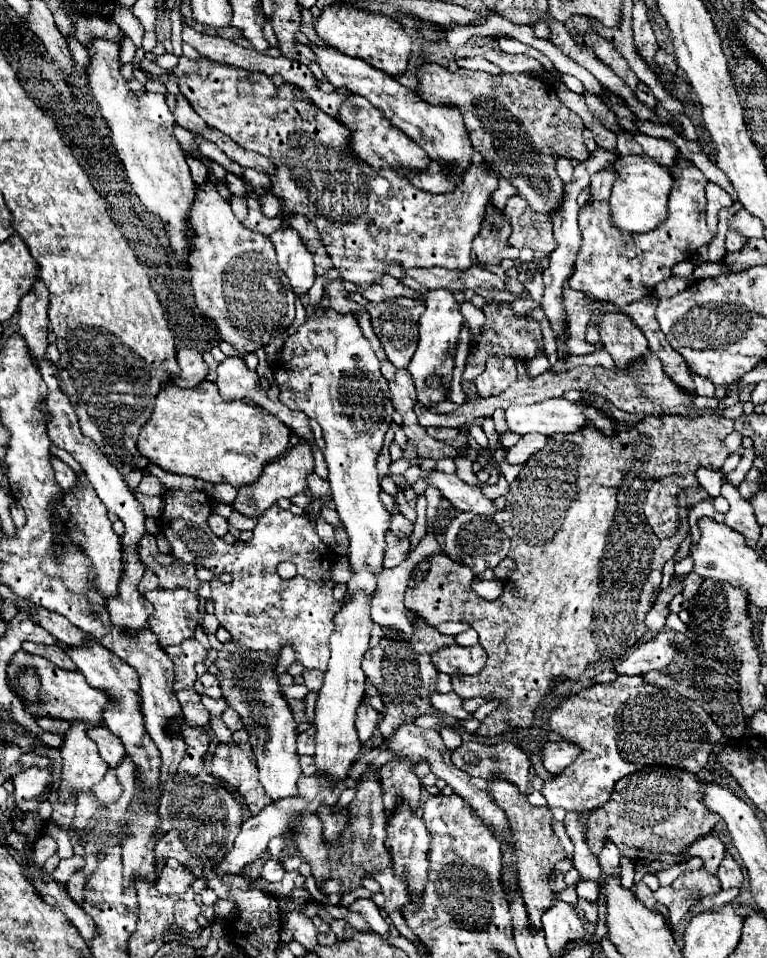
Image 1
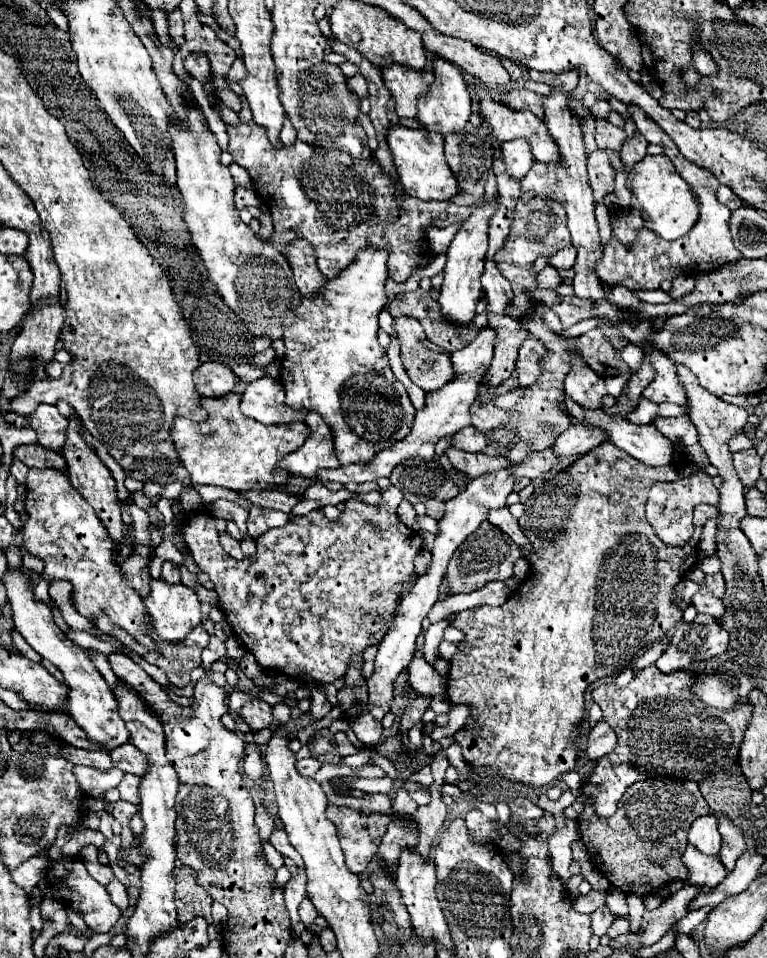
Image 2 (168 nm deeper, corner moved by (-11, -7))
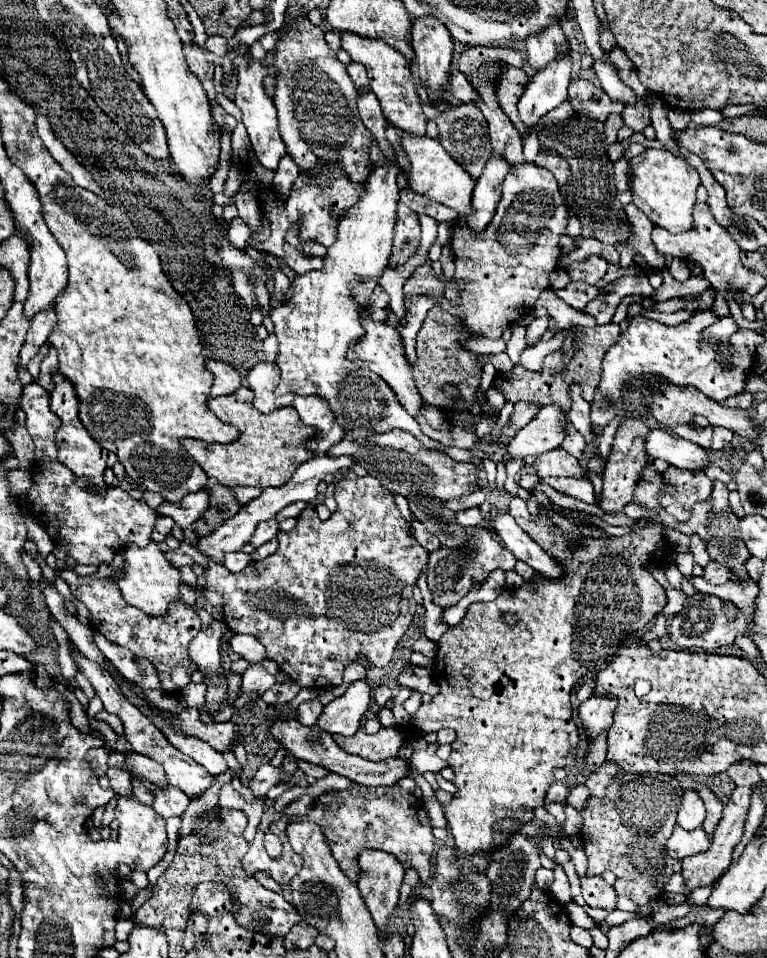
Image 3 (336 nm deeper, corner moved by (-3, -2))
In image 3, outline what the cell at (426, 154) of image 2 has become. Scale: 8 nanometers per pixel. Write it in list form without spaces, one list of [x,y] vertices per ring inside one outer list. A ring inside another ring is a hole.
[[[402,133],[400,141],[404,153],[408,155],[410,161],[410,171],[408,171],[408,185],[414,193],[424,195],[428,199],[434,199],[460,215],[468,215],[472,211],[470,197],[476,181],[444,151],[438,139],[432,139],[428,135],[416,135],[416,133]]]

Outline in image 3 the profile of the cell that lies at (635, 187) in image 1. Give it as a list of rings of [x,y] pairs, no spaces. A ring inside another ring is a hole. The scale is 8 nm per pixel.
[[[646,149],[638,157],[630,159],[630,191],[640,203],[638,207],[648,219],[670,233],[684,233],[692,227],[692,207],[696,203],[696,187],[700,185],[698,171],[692,169],[684,159],[674,157],[664,149]]]

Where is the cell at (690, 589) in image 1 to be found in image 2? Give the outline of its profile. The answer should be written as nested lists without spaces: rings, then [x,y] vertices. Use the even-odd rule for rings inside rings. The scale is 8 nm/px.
[[[720,572],[712,574],[712,576],[710,576],[710,580],[706,578],[706,584],[708,584],[708,588],[710,588],[718,598],[722,598],[722,596],[724,596],[724,580],[722,580],[722,574],[720,574]]]

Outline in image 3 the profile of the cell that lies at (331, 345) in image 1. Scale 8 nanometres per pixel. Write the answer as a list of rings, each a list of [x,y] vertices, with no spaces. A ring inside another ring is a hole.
[[[390,161],[384,167],[374,167],[368,181],[366,181],[366,195],[362,195],[358,207],[350,209],[350,215],[342,219],[338,225],[338,235],[334,245],[328,247],[328,257],[324,261],[324,267],[320,271],[310,271],[304,275],[296,275],[292,281],[292,297],[284,303],[278,305],[270,311],[270,319],[274,323],[274,333],[280,343],[280,353],[276,357],[276,365],[280,367],[280,385],[276,387],[274,395],[300,395],[300,397],[310,397],[316,395],[322,401],[326,401],[344,429],[344,433],[352,435],[354,439],[376,435],[376,433],[388,433],[392,429],[402,429],[412,433],[424,446],[444,450],[453,460],[460,462],[470,462],[476,466],[482,465],[482,460],[473,457],[470,450],[445,446],[434,439],[424,435],[420,425],[416,423],[414,417],[408,415],[408,411],[402,407],[398,401],[396,393],[390,389],[388,383],[384,383],[374,371],[364,367],[358,361],[348,361],[346,351],[350,345],[358,343],[364,339],[364,327],[362,319],[364,313],[370,313],[370,297],[372,293],[380,287],[380,277],[384,269],[388,267],[388,257],[392,249],[392,237],[394,237],[394,221],[396,221],[396,205],[398,205],[398,185],[396,185],[396,175],[398,175],[398,165]]]

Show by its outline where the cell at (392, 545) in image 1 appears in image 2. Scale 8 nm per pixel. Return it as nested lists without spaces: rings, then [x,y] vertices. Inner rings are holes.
[[[388,486],[380,494],[382,500],[376,506],[360,498],[350,498],[345,502],[346,510],[334,522],[330,522],[322,510],[296,516],[286,526],[272,528],[258,540],[258,550],[268,550],[268,558],[266,554],[256,554],[242,562],[222,550],[214,516],[208,512],[192,514],[192,522],[184,528],[184,542],[198,568],[206,572],[214,584],[220,610],[226,614],[234,636],[244,642],[246,650],[256,656],[264,670],[290,676],[300,684],[332,684],[344,676],[354,652],[378,646],[382,636],[386,636],[390,620],[398,614],[400,594],[414,574],[414,558],[422,550],[422,536],[404,526],[396,516],[396,508],[404,500],[402,492]]]

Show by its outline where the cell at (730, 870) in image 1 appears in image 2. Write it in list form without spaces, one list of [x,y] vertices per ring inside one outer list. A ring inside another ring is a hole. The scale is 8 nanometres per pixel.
[[[728,816],[718,818],[718,832],[722,836],[722,848],[720,848],[720,860],[726,870],[732,870],[738,856],[746,850],[744,832],[738,828]]]

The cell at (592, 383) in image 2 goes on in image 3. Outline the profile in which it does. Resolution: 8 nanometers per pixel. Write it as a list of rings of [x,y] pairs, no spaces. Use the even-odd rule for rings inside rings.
[[[574,383],[570,387],[570,397],[572,397],[572,409],[568,411],[568,419],[584,435],[586,443],[590,443],[594,437],[594,431],[590,431],[590,403],[582,397],[580,383]]]

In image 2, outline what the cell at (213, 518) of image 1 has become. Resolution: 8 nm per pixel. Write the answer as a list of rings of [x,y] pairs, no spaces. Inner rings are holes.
[[[222,532],[222,534],[220,534],[220,544],[222,544],[222,548],[224,548],[232,558],[236,558],[236,560],[242,560],[242,558],[244,558],[240,544],[238,544],[230,534]]]

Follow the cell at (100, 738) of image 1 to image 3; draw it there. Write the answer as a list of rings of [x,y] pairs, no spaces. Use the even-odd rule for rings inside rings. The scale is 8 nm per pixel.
[[[126,751],[124,761],[126,761],[126,769],[132,777],[144,777],[144,779],[148,779],[150,783],[154,783],[158,787],[168,785],[162,767],[158,767],[158,763],[154,763],[146,755],[136,753],[136,751]]]

